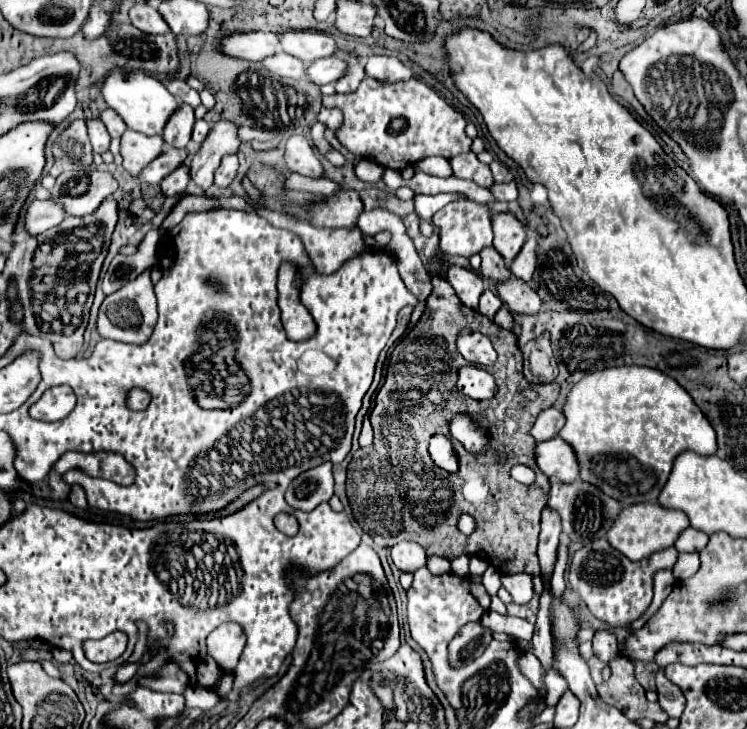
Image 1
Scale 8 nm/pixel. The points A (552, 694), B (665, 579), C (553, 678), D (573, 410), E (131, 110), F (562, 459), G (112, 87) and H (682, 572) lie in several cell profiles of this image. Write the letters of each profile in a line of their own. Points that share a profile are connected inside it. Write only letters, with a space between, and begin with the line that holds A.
A C
B
D
E G
F
H

